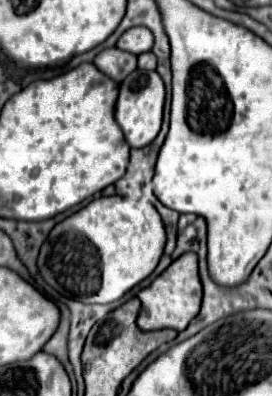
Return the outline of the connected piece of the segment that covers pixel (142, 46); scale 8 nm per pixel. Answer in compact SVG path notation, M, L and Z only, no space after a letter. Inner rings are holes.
M130 28L120 36L116 48L138 56L138 54L148 52L152 48L152 44L154 44L154 36L150 34L148 28Z

